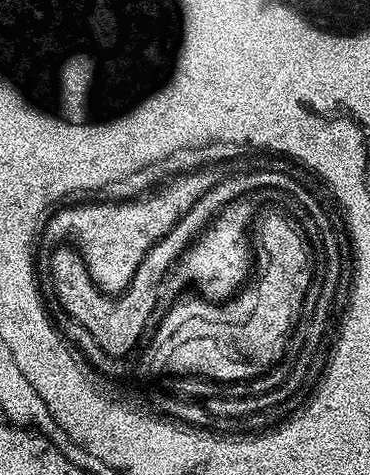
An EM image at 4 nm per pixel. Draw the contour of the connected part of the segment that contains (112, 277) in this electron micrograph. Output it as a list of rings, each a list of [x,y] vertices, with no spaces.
[[[211,165],[181,172],[165,180],[155,191],[145,192],[132,199],[136,201],[92,201],[89,205],[65,204],[49,216],[46,233],[57,237],[55,239],[57,242],[71,243],[79,251],[90,271],[90,279],[94,279],[94,283],[103,293],[119,295],[132,282],[142,259],[146,259],[149,251],[174,226],[181,224],[191,214],[194,203],[202,192],[200,181],[215,183],[220,180],[222,170],[216,165]]]

